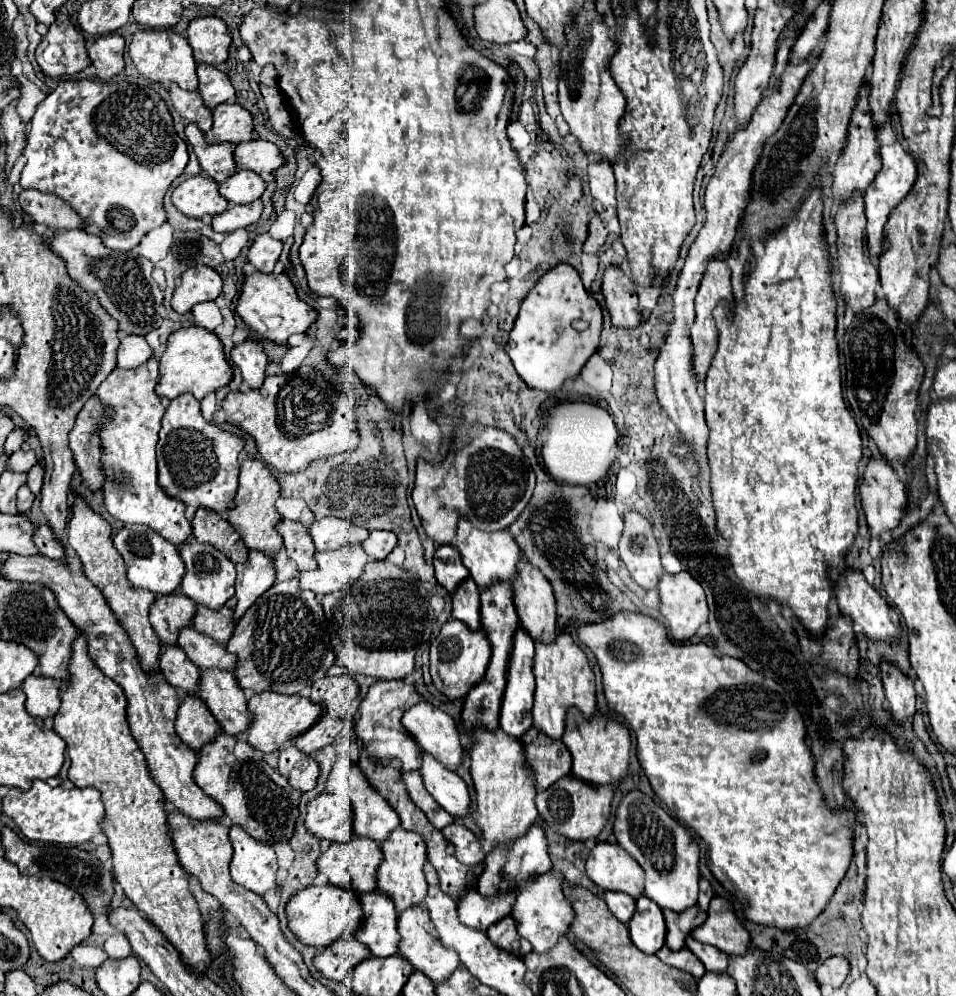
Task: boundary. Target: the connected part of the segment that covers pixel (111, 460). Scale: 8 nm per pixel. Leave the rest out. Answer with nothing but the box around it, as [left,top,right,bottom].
[95,358,191,546]

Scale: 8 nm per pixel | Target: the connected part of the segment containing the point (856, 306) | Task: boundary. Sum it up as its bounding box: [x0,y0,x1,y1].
[837,194,879,312]

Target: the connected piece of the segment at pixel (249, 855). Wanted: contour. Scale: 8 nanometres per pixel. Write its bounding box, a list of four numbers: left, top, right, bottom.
[229,824,277,894]

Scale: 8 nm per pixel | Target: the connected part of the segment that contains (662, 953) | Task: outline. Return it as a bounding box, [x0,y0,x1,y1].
[657,946,705,978]

